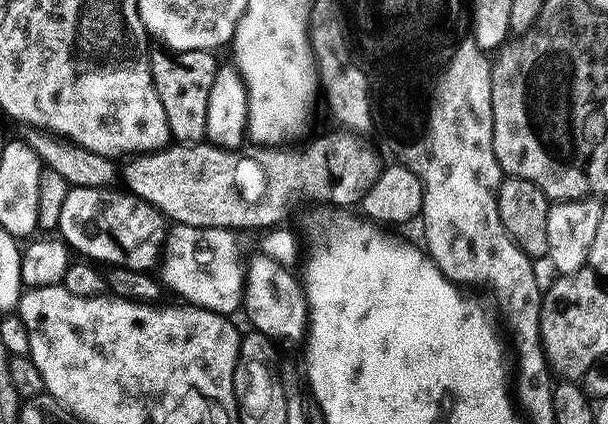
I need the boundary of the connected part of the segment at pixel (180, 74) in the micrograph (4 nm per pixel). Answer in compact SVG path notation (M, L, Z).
M165 47L149 50L152 83L160 103L164 103L164 115L168 119L171 138L178 143L202 143L206 141L208 123L208 95L212 91L212 79L220 64L213 52L175 51Z

